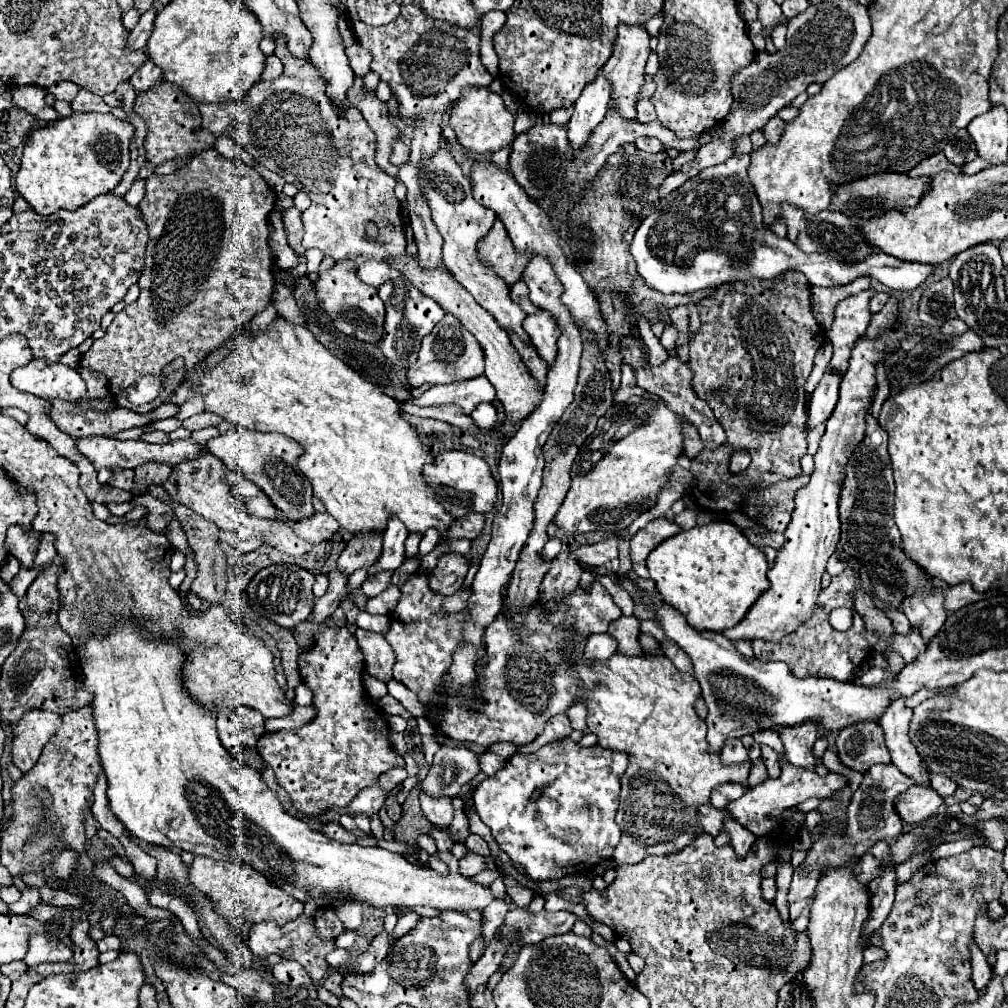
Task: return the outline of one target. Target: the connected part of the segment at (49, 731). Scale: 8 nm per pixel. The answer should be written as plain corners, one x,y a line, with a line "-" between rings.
40,710
26,712
24,718
14,726
12,762
22,772
30,772
36,766
46,742
58,732
60,724
62,724
60,714

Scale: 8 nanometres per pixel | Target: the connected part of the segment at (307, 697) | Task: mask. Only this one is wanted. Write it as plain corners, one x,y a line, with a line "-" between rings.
300,684
300,686
296,686
294,688
294,694
296,694
296,704
298,706
310,706
312,704
312,692
310,692
310,688
306,688
304,684

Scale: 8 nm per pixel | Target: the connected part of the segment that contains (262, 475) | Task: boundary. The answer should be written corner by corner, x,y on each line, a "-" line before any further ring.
236,428
220,434
218,438
208,440
206,446
208,452
218,456
226,468
254,482
290,522
300,522
314,514
312,486
308,484
308,480
304,480
302,472
298,472
296,464
298,458
304,454
304,448
296,444
296,440
280,434
260,434
248,432
246,428

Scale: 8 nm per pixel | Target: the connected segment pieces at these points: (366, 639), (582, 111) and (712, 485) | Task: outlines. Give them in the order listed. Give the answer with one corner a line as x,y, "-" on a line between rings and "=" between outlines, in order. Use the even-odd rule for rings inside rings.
358,628
354,636
364,654
366,672
382,682
390,682
396,658
392,656
392,648
388,648
388,644
384,640
384,634
376,634
376,632
=
596,76
592,84
588,84
582,96
574,104
574,114
568,122
568,142
574,152
582,150
592,130
604,120
608,108
608,82
604,76
=
788,270
772,280
724,284
716,288
712,296
698,302
698,312
702,324
696,336
690,340
690,370
694,374
692,388
698,398
708,402
716,420
722,424
726,432
726,444
716,450
704,448
696,458
692,458
692,498
702,508
714,512
742,512
756,520
758,510
746,504
746,496
752,490
764,490
778,480
788,480
802,474
800,458
808,450
804,382
812,372
812,360
818,348
824,344
824,332
812,316
810,282
802,272
796,270
-
738,448
750,452
752,464
746,472
732,474
728,470
728,458

